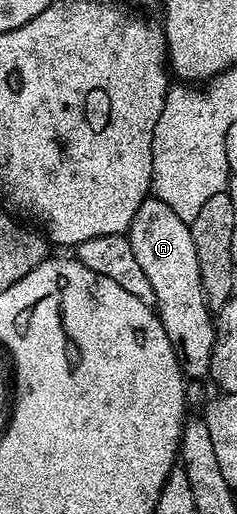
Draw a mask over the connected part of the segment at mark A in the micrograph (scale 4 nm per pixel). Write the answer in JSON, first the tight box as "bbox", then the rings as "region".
{"bbox":[127,198,215,381],"region":[[[146,198],[139,210],[135,210],[135,218],[131,218],[127,238],[143,274],[147,274],[147,282],[151,282],[151,290],[155,290],[155,311],[163,330],[167,330],[167,338],[175,350],[181,371],[190,381],[200,376],[208,377],[215,316],[205,299],[199,258],[195,254],[195,242],[191,238],[189,225],[182,222],[167,202]]]}

